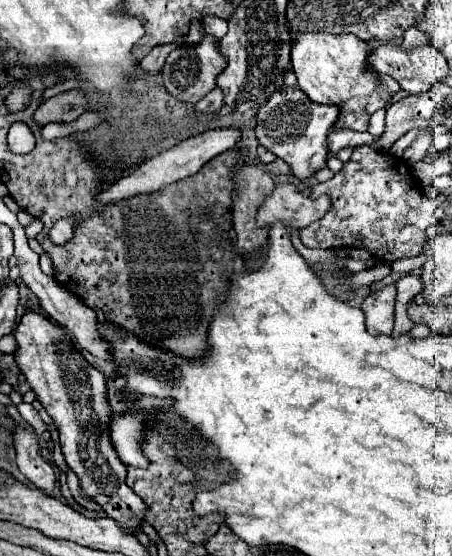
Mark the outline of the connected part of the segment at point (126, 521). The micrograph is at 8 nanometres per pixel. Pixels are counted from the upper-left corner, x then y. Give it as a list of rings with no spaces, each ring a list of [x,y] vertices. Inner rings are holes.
[[[24,312],[16,332],[16,364],[20,366],[26,382],[36,392],[36,398],[42,402],[46,412],[54,418],[54,424],[60,432],[60,446],[66,458],[66,464],[74,470],[80,480],[80,486],[88,496],[106,510],[120,526],[130,532],[136,532],[146,516],[144,502],[138,494],[126,484],[126,466],[116,458],[108,438],[110,408],[106,400],[106,378],[84,356],[74,348],[72,336],[36,312]]]

